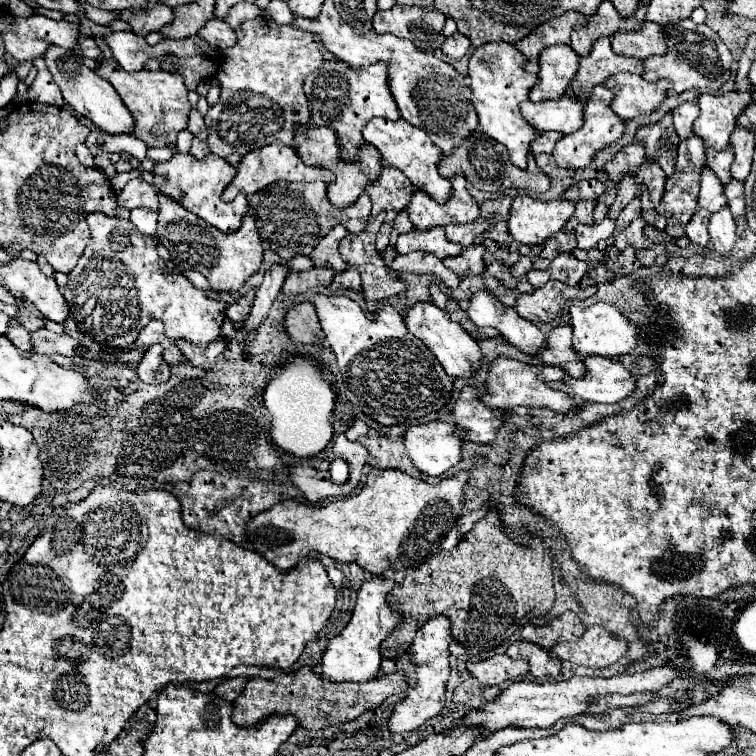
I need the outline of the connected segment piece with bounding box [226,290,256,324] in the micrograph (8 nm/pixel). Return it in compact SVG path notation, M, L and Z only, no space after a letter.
M250 290L246 296L242 296L236 304L232 304L232 306L228 306L228 312L226 312L226 316L228 316L228 320L230 322L234 322L234 324L242 324L246 318L248 318L248 312L250 312L250 308L252 308L252 300L254 300L254 290Z

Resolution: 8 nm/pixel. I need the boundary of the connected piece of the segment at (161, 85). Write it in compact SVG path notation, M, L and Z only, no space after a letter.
M114 58L102 60L96 68L96 74L108 80L114 90L120 94L122 102L128 106L136 128L134 136L148 146L168 146L176 142L178 132L186 130L188 126L188 114L192 110L192 104L188 100L188 90L184 86L184 80L176 72L150 72L150 70L140 70L140 72L124 72L120 64L116 64Z

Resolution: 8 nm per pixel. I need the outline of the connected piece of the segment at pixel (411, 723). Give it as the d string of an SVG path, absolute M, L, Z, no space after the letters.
M436 616L428 620L416 634L412 646L410 646L410 662L416 668L416 686L410 690L410 694L394 706L392 716L388 718L388 730L392 734L404 734L420 728L426 720L434 718L442 710L442 700L444 700L444 686L450 676L450 666L448 666L448 646L452 642L450 636L450 620L446 616Z

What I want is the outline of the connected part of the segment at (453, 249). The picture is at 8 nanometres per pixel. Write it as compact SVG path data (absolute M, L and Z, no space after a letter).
M432 228L428 232L418 232L412 230L408 234L402 234L396 242L396 254L408 254L408 252L428 252L434 254L436 258L444 260L448 256L460 256L462 254L462 246L448 242L444 236L444 228Z

